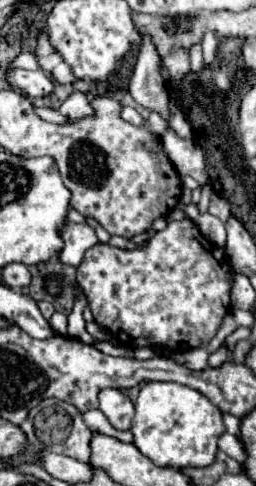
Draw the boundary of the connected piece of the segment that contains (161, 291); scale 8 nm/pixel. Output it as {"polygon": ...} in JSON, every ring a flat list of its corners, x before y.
{"polygon":[[171,220,165,230,155,236,143,248,123,250,109,244,95,244,85,252,83,262,77,268,77,284,87,294,89,308,95,322,119,344,127,348,167,348,187,350,205,346,219,330,225,314,231,310,231,284,233,270,223,250,215,248,197,228,193,220]]}

